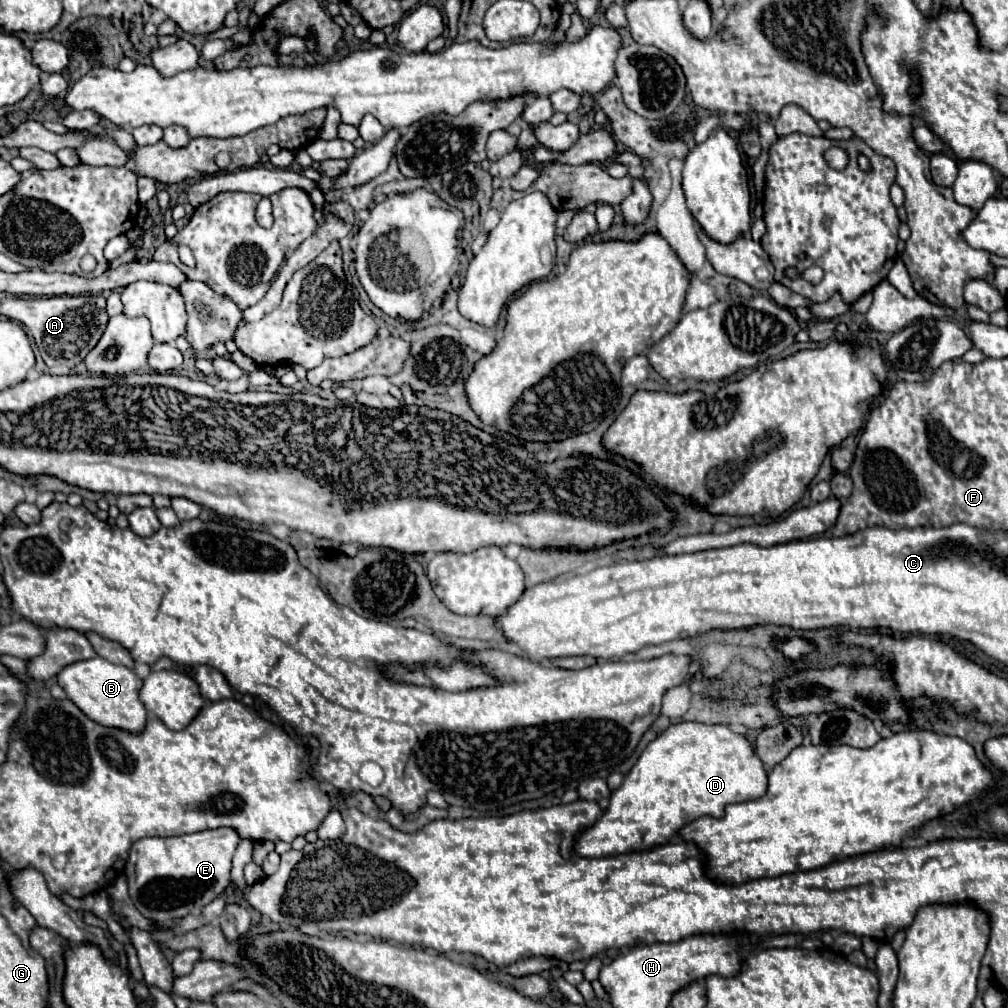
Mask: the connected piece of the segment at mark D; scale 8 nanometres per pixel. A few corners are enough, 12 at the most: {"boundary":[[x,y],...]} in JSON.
{"boundary":[[723,724],[647,744],[577,856],[649,850],[767,772]]}

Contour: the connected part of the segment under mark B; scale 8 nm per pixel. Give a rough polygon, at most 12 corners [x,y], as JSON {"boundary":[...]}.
{"boundary":[[101,656],[57,674],[69,700],[107,728],[141,734],[143,680]]}

